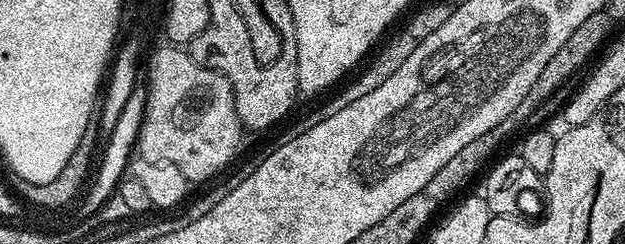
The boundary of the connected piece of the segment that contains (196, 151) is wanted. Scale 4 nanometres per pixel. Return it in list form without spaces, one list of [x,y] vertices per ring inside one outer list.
[[[164,47],[157,52],[150,54],[149,60],[145,65],[145,75],[147,78],[145,84],[147,87],[147,102],[145,103],[145,111],[143,112],[143,122],[139,128],[139,140],[137,142],[137,153],[142,160],[152,161],[153,163],[171,163],[173,167],[177,167],[177,171],[181,171],[181,175],[185,175],[188,183],[195,181],[207,181],[210,177],[215,177],[231,160],[235,157],[235,152],[239,149],[239,140],[245,136],[245,130],[239,123],[239,116],[235,110],[235,96],[233,95],[233,87],[229,83],[229,79],[225,79],[217,71],[206,69],[201,63],[197,63],[191,58],[190,52],[184,51],[179,47]]]

